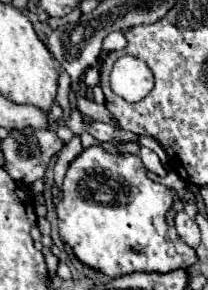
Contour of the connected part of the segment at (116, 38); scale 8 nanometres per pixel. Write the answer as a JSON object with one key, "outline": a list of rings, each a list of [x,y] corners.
{"outline":[[[110,33],[106,39],[104,39],[104,51],[110,53],[110,51],[116,51],[116,49],[124,49],[126,47],[126,39],[122,33]]]}

